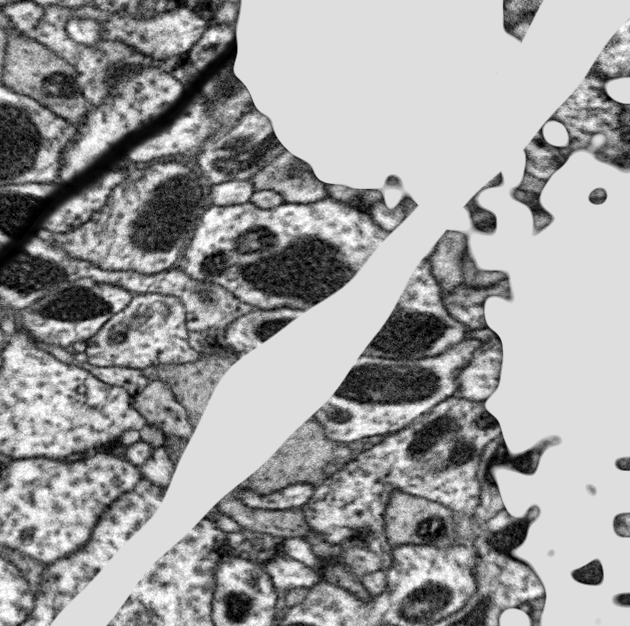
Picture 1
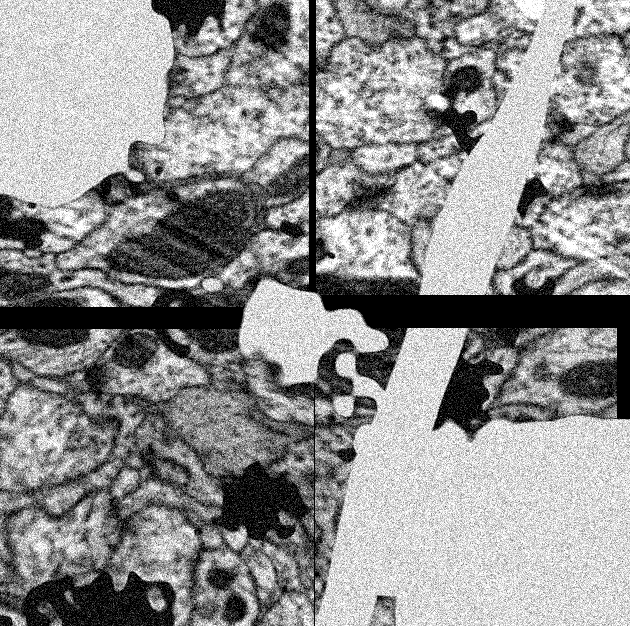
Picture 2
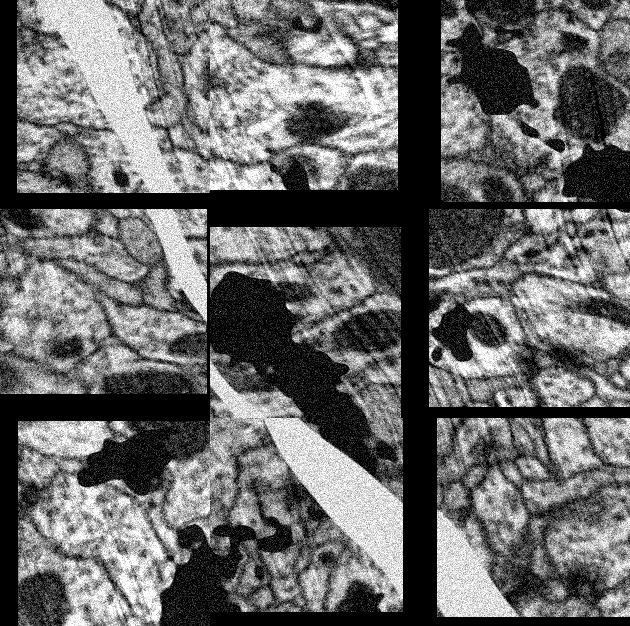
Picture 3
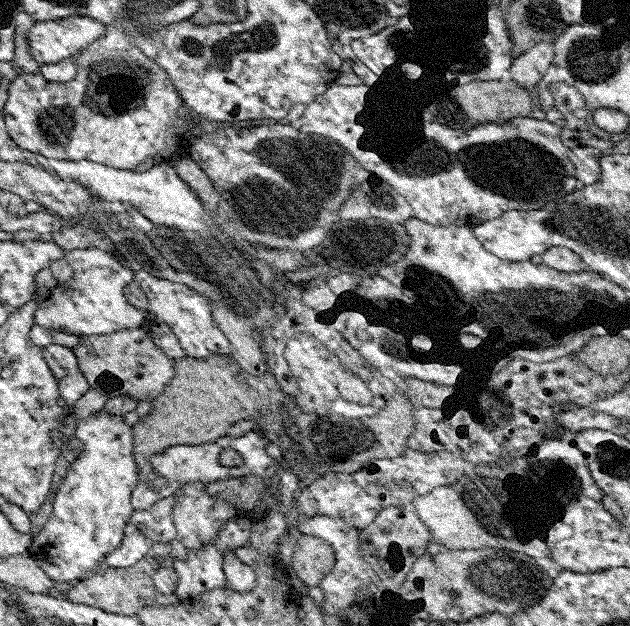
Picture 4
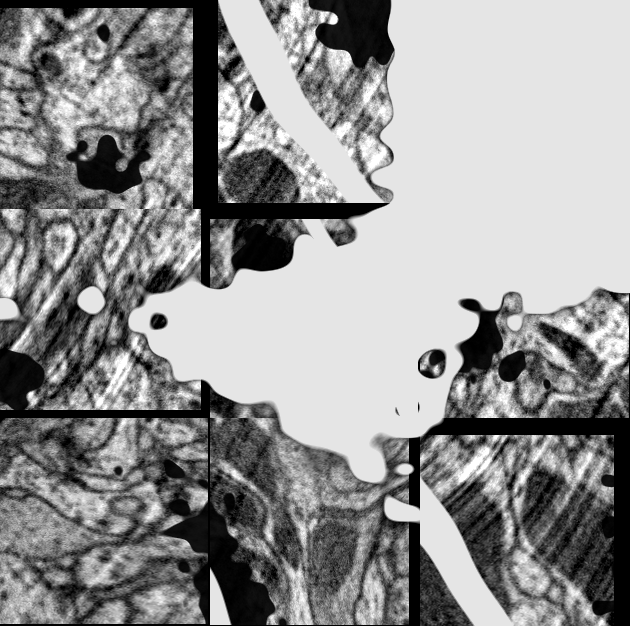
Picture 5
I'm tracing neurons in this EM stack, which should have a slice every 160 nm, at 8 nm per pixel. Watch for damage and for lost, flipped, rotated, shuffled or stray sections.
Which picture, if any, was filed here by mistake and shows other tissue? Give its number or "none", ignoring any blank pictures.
none

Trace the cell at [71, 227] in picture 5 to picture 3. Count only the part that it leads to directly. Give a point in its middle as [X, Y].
[568, 446]

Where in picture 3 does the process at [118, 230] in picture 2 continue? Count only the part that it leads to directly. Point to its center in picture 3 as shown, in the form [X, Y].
[449, 219]

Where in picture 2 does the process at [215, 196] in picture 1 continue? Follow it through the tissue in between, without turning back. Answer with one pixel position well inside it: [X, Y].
[538, 171]

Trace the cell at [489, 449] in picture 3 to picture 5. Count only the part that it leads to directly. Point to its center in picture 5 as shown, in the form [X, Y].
[16, 599]

